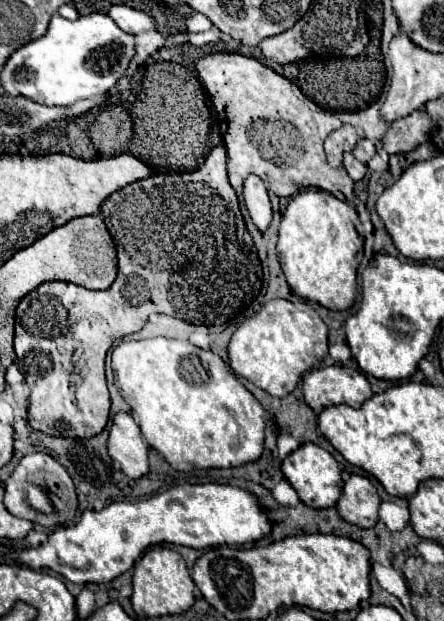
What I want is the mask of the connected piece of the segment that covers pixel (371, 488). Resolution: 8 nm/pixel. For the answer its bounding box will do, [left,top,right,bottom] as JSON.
[338,474,378,528]

